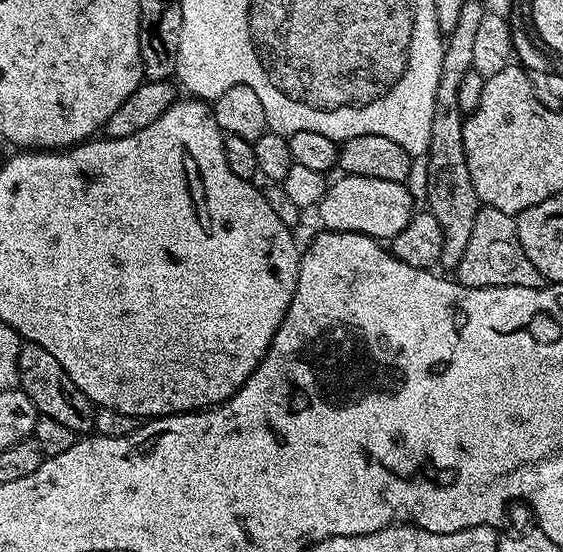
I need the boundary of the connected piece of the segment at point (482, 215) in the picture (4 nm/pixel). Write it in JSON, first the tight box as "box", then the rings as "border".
{"box":[457,205,545,289],"border":[[[483,205],[477,211],[475,222],[473,223],[473,235],[469,235],[469,247],[465,247],[465,255],[461,255],[461,263],[457,270],[457,280],[459,284],[470,289],[488,289],[489,287],[533,287],[540,289],[545,282],[543,276],[529,263],[529,255],[519,242],[515,217],[505,211],[497,211],[497,207]]]}

